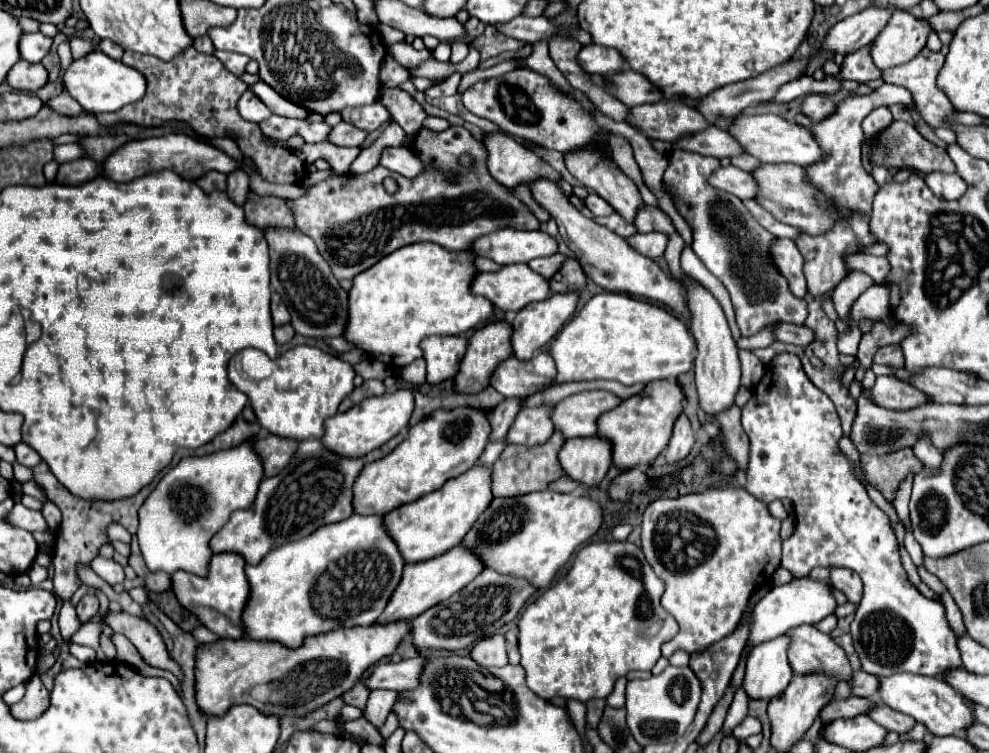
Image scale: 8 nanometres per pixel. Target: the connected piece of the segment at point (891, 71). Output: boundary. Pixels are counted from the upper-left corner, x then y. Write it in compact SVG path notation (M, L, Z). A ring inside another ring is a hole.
M923 48L911 62L901 64L901 66L893 66L893 68L887 68L887 70L881 72L883 82L899 84L899 86L905 86L907 90L911 90L919 114L921 114L921 116L925 118L925 122L931 124L933 128L941 126L943 120L945 120L949 114L955 112L955 108L951 106L951 102L947 102L945 94L935 86L935 82L937 82L937 74L939 74L943 62L945 62L945 56L943 56L941 52L931 52L929 48Z

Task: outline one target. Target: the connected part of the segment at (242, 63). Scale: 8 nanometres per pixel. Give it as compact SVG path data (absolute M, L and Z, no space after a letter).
M215 50L213 54L215 54L215 56L223 62L223 66L225 66L229 72L233 72L235 76L243 74L243 72L245 72L245 66L247 66L247 62L249 62L247 56L237 54L237 52L221 52L221 50Z

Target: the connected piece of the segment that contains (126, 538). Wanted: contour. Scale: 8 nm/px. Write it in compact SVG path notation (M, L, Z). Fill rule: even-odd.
M111 524L111 526L109 526L109 538L111 538L111 542L113 542L113 540L125 542L125 544L131 542L131 534L127 534L125 528L119 526L119 524Z

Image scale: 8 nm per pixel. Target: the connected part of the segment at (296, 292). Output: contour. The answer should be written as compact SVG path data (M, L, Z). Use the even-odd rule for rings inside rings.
M267 226L263 228L263 234L269 244L271 290L285 302L295 332L309 338L341 336L347 326L347 292L339 286L319 250L315 250L315 242L297 228Z

